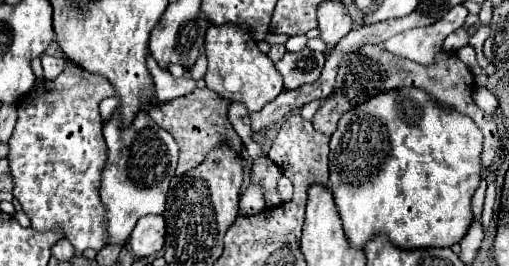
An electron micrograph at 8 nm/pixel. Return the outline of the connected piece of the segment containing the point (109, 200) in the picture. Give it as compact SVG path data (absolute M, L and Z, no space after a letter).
M116 110L112 118L104 122L104 138L108 144L108 162L102 174L100 196L106 206L108 240L110 244L126 244L138 218L164 212L168 186L178 164L178 144L172 134L154 124L146 110L134 118L134 126L130 126L130 130L122 130L122 126L118 126Z

